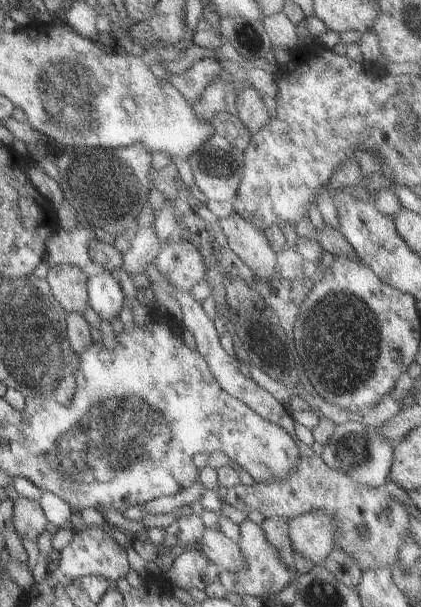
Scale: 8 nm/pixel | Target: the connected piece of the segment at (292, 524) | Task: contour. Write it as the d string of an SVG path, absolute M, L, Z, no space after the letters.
M319 509L300 513L288 520L287 537L297 555L309 559L312 566L319 566L333 548L333 517Z

